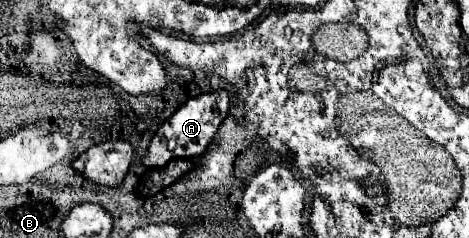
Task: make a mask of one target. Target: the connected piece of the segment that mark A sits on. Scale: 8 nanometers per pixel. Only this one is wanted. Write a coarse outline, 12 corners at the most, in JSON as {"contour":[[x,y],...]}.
{"contour":[[227,90],[187,100],[153,136],[145,166],[203,154],[229,116]]}

